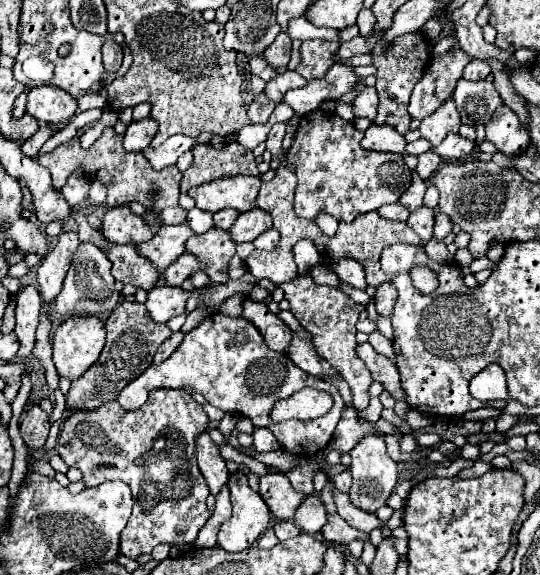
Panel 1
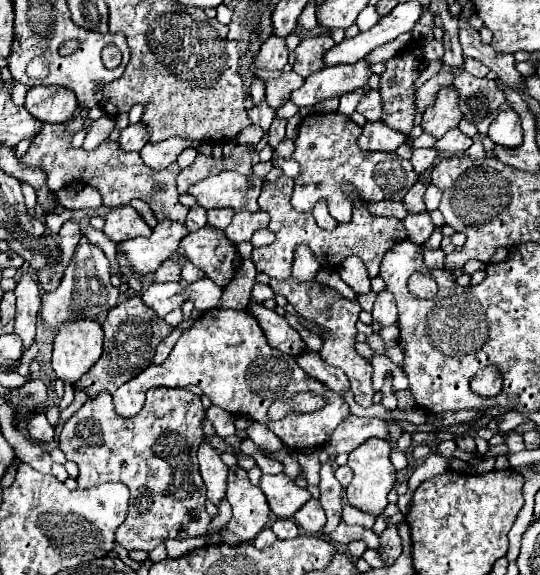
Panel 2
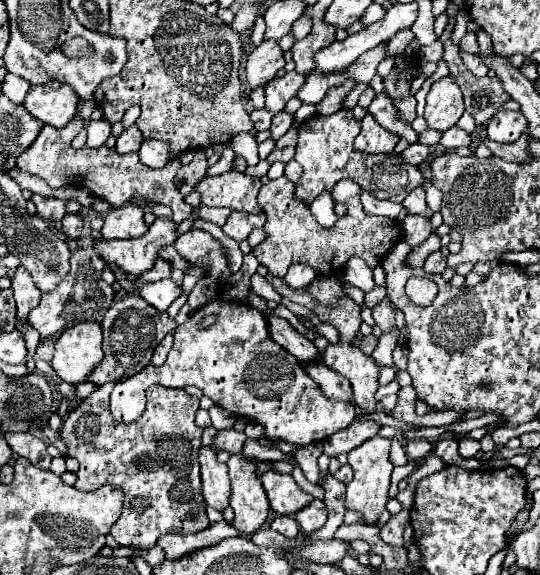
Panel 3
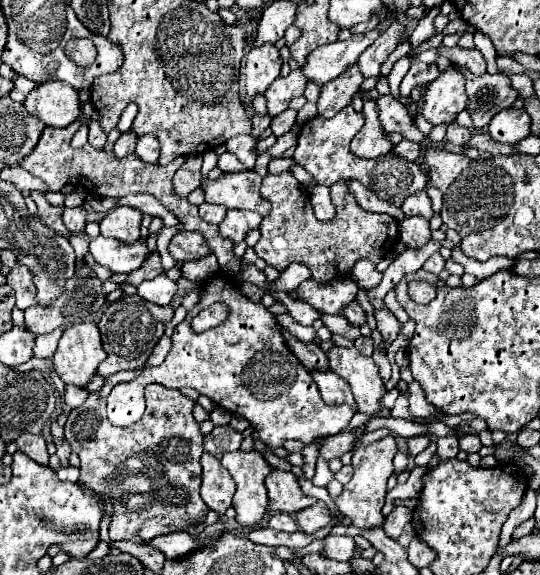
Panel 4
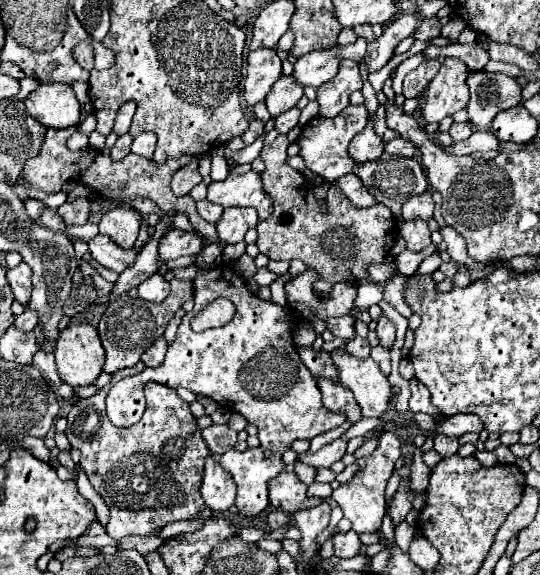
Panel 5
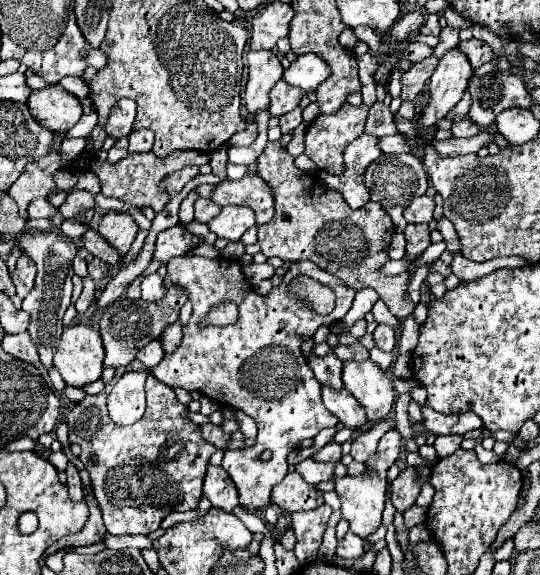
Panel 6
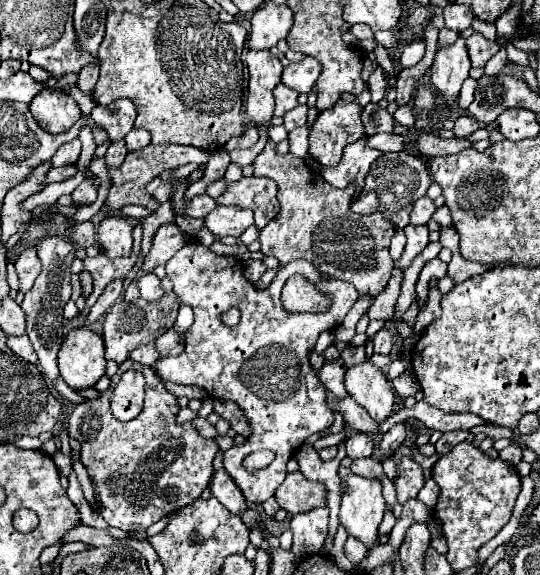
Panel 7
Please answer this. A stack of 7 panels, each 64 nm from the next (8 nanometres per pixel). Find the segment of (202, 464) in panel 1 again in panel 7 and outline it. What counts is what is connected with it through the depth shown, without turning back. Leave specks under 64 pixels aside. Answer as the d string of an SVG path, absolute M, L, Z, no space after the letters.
M224 468L214 472L210 488L212 488L212 496L216 496L232 514L238 516L244 510L248 510L244 494L240 492L240 488L236 486L236 482L228 476L228 472Z

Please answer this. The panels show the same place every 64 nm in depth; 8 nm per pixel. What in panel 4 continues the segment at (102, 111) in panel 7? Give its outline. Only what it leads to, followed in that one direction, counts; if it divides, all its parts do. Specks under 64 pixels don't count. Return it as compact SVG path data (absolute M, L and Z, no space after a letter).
M128 104L128 106L124 108L124 112L122 112L120 122L118 122L116 128L118 128L120 132L128 132L128 130L130 130L130 124L132 124L132 120L134 120L134 116L136 116L136 112L138 112L136 104Z

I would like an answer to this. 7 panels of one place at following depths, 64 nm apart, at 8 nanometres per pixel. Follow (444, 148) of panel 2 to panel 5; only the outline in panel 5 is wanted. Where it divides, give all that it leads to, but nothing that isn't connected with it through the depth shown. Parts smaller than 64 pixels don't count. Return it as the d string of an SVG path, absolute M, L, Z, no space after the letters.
M454 122L452 128L450 128L452 140L466 140L472 132L474 132L474 130L472 130L472 124L470 124L470 122L460 122L460 124Z

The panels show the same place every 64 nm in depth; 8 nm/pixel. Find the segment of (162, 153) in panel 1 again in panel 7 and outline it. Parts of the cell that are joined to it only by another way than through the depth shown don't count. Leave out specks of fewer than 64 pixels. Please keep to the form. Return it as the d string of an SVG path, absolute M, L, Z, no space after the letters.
M132 128L132 130L126 134L124 142L126 142L126 148L128 148L128 150L140 150L140 148L148 146L148 142L150 142L150 132L148 132L148 130Z

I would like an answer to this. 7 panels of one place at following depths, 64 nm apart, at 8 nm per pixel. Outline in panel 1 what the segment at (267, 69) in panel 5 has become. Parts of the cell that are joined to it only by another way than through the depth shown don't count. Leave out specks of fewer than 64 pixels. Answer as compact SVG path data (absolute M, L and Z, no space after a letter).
M278 34L276 40L266 48L264 52L264 60L272 66L272 68L282 68L288 64L290 60L290 36L288 34Z

